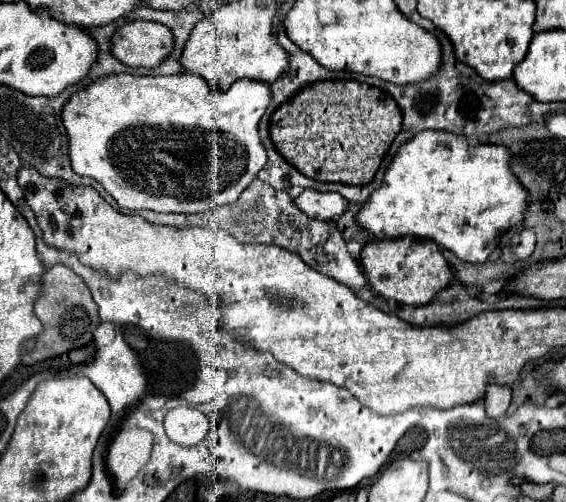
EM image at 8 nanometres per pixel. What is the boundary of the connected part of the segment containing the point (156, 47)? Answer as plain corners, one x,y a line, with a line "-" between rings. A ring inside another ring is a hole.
126,22
110,36
112,54
132,68
156,68
172,52
172,32
158,22

